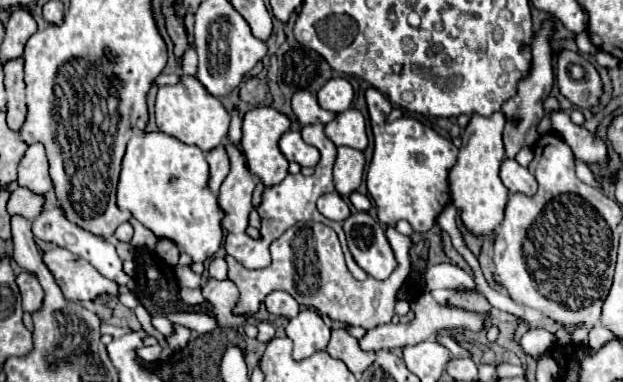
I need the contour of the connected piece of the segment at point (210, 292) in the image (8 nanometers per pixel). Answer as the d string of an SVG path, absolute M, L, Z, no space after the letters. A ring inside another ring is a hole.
M206 278L206 282L202 284L202 294L212 304L218 326L238 328L246 324L248 314L234 314L234 308L240 300L240 292L236 290L236 284L232 280Z

